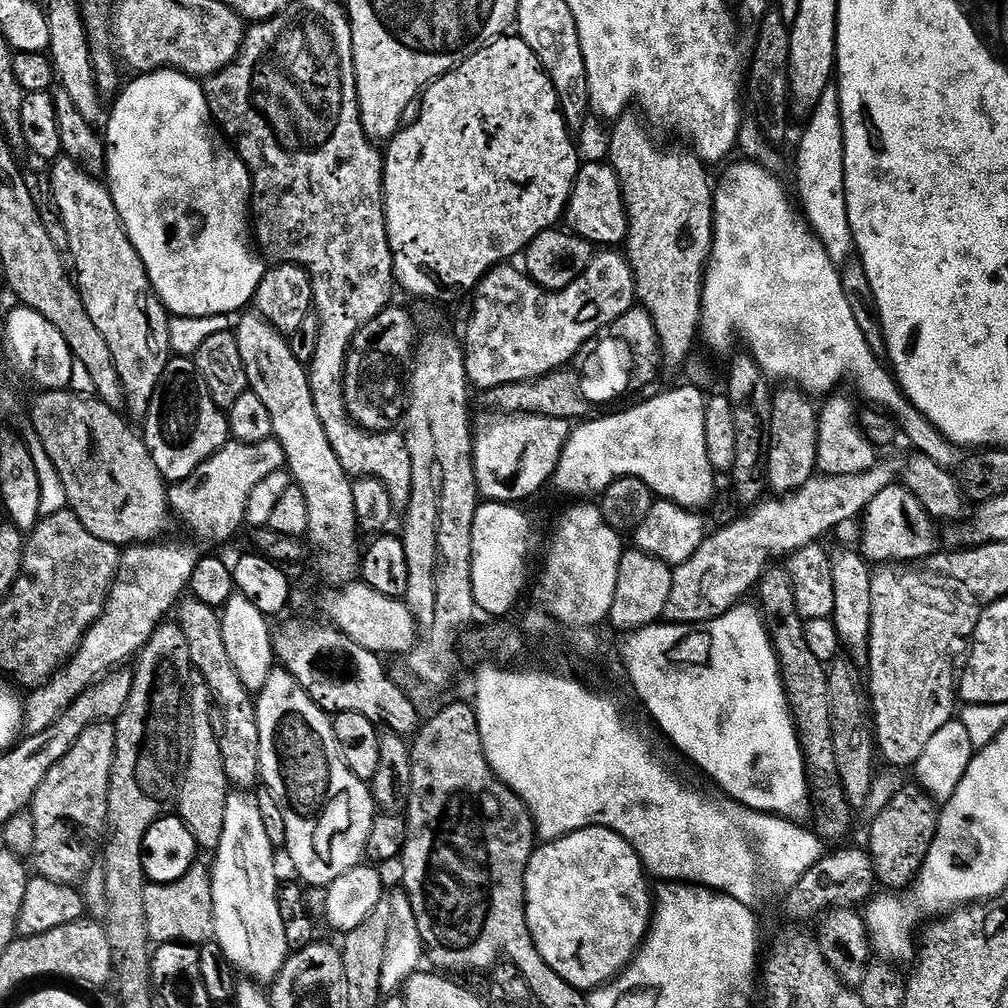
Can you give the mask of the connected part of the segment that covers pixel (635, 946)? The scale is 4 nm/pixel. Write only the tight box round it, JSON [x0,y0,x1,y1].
[524,828,654,994]

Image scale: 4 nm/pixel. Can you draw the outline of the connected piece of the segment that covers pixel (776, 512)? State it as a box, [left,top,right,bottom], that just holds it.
[663,462,894,624]

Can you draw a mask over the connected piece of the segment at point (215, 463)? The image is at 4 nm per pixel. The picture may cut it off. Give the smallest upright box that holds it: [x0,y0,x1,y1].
[168,438,286,536]

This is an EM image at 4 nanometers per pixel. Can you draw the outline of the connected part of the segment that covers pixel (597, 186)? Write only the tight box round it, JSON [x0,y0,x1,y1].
[566,163,628,246]

